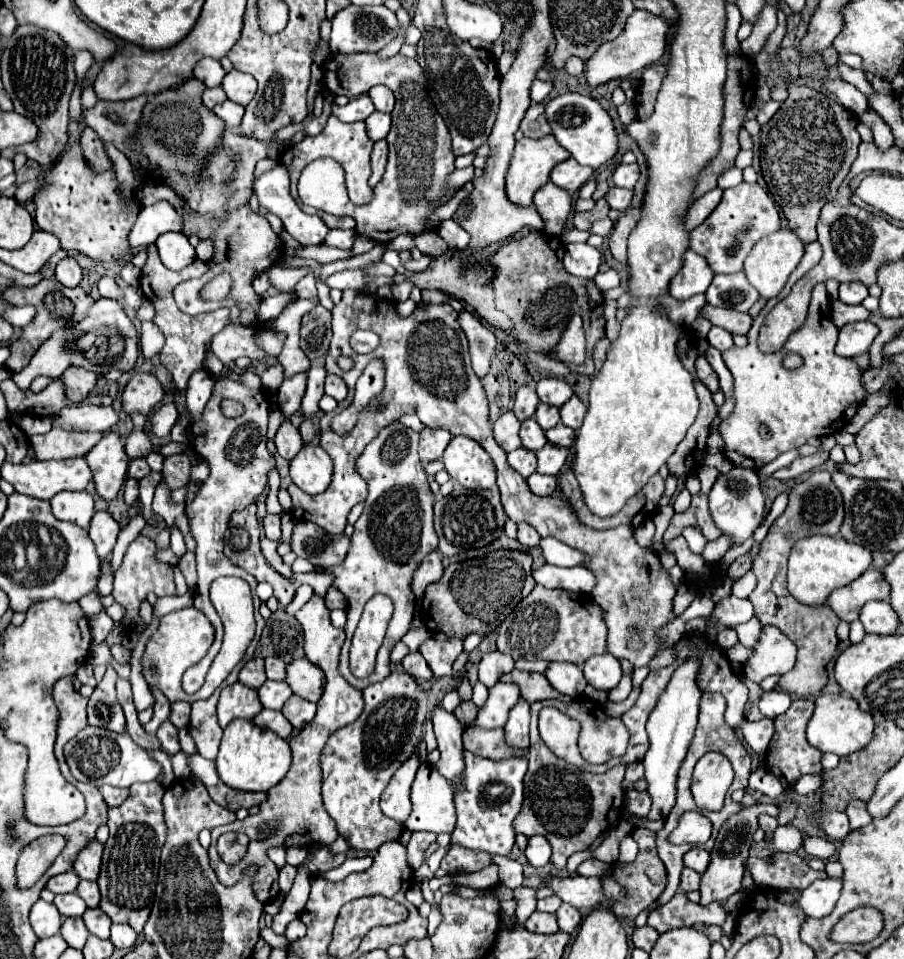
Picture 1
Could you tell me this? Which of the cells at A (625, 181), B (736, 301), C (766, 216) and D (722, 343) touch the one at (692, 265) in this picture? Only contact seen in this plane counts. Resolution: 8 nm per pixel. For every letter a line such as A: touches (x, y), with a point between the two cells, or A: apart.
A: apart
B: touches (709, 285)
C: touches (704, 258)
D: apart

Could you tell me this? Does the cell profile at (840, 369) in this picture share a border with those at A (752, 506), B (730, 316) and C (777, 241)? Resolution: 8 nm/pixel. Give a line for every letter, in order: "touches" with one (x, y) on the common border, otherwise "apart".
A: touches (746, 468)
B: touches (749, 328)
C: touches (789, 275)

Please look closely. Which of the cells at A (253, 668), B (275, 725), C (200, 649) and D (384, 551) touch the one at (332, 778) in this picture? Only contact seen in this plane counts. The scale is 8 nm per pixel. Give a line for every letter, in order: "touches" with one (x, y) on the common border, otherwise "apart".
A: apart
B: apart
C: apart
D: touches (377, 682)

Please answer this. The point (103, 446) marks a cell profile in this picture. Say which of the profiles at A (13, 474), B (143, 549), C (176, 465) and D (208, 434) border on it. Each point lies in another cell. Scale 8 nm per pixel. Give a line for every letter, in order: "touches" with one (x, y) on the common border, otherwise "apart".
A: touches (89, 468)
B: apart
C: apart
D: apart

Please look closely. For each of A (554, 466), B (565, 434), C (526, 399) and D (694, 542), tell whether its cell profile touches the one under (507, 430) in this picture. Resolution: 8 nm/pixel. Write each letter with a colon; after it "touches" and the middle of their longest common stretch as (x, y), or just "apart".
A: apart
B: apart
C: touches (515, 416)
D: apart

